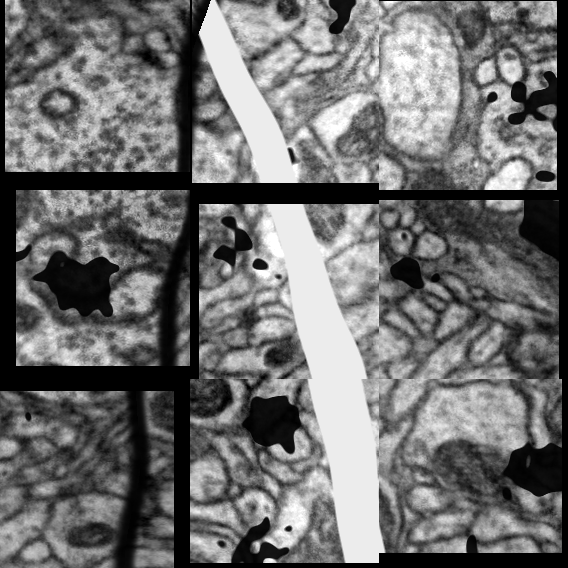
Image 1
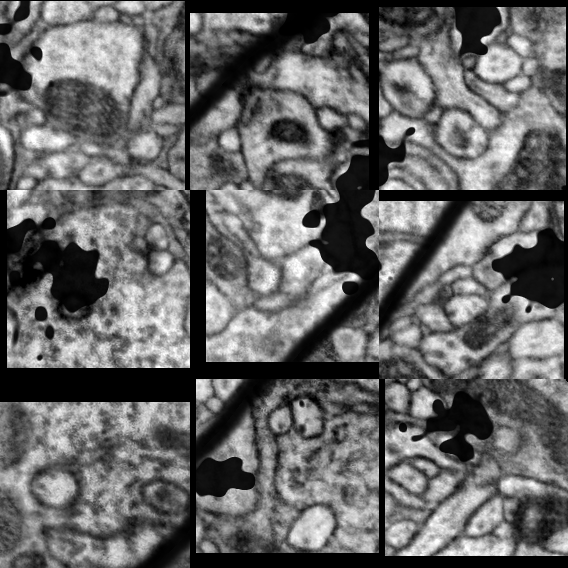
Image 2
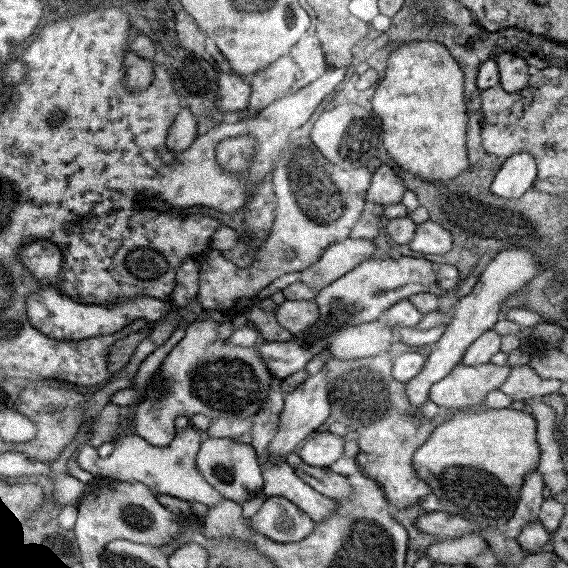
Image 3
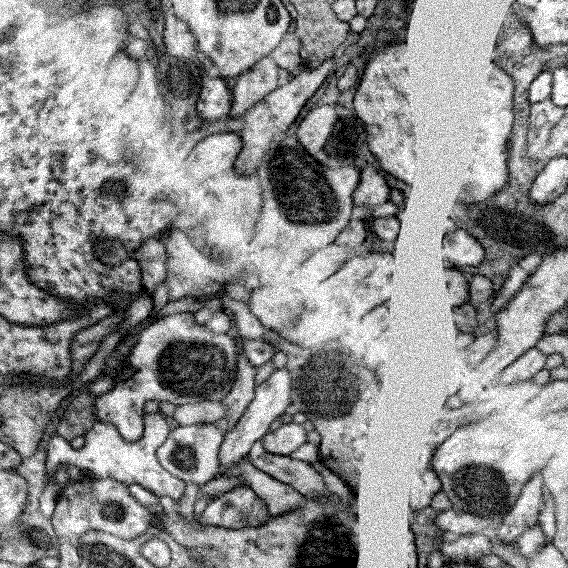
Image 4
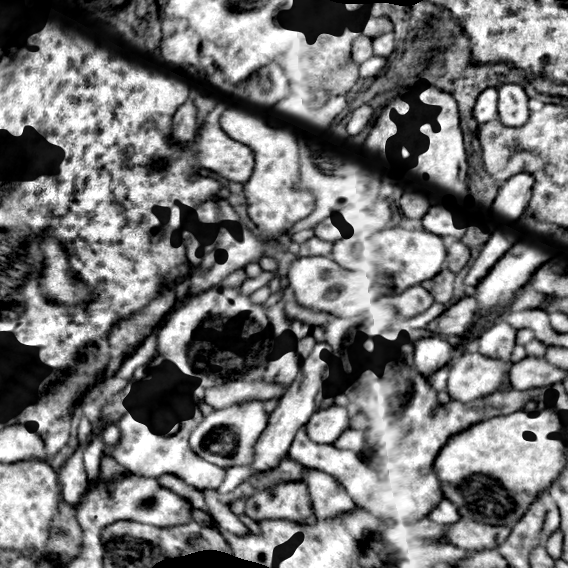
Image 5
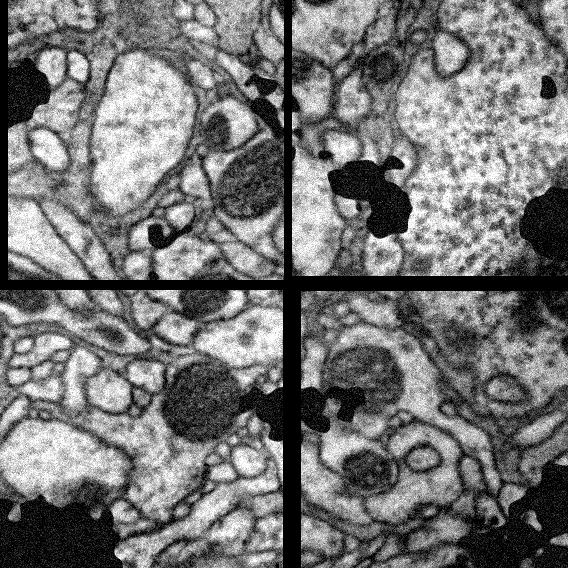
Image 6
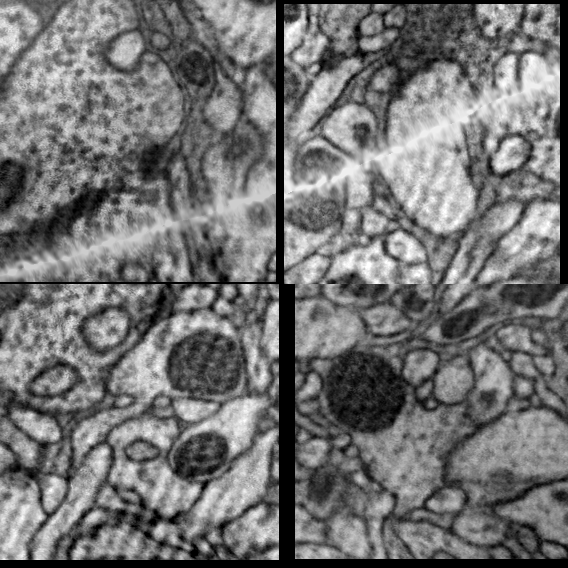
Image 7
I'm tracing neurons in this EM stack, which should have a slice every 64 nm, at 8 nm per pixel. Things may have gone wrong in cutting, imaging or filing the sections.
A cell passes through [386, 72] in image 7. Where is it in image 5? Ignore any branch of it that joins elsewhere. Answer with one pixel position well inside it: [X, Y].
[359, 118]

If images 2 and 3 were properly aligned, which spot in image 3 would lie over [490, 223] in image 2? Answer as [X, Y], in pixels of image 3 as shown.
[323, 229]

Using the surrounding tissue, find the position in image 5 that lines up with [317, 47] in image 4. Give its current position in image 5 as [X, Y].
[325, 84]

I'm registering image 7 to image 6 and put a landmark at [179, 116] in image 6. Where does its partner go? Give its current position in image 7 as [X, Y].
[400, 122]

